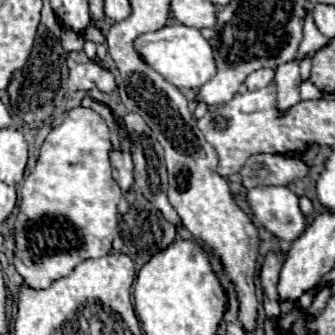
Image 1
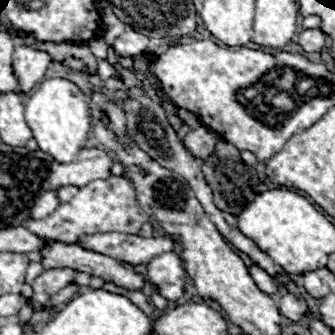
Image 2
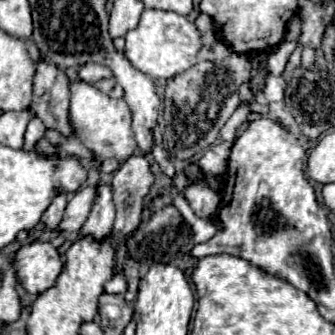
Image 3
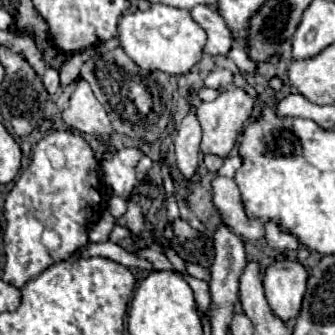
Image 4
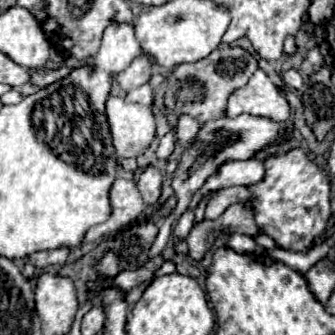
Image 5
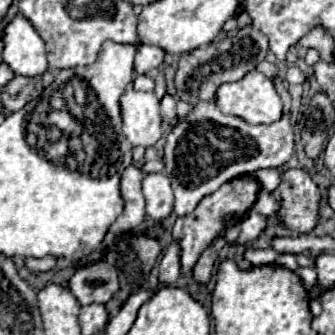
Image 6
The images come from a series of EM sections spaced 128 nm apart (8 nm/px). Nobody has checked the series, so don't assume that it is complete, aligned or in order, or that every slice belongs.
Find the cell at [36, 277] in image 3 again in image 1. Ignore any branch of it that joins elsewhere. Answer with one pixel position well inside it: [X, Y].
[320, 248]

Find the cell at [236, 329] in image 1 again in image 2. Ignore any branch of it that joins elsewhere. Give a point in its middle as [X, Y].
[265, 283]

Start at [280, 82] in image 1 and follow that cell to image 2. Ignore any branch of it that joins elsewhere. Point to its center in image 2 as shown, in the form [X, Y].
[56, 254]

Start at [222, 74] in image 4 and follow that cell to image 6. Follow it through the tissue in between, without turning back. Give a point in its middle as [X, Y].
[147, 58]

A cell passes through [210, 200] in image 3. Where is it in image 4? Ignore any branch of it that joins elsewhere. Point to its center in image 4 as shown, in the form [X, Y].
[134, 219]

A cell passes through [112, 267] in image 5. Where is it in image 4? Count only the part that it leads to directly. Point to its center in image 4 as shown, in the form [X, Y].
[231, 258]

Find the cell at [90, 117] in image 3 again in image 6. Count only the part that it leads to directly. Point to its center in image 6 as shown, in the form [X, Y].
[140, 115]

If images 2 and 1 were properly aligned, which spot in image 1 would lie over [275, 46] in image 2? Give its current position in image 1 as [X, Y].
[2, 209]

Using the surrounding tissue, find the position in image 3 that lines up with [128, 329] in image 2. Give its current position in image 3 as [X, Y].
[8, 208]

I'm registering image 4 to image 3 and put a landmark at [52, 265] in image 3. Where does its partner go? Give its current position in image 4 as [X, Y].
[278, 275]

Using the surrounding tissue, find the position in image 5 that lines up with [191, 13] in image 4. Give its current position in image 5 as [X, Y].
[146, 11]

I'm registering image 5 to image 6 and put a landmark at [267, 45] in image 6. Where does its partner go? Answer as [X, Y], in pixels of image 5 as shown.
[263, 47]

